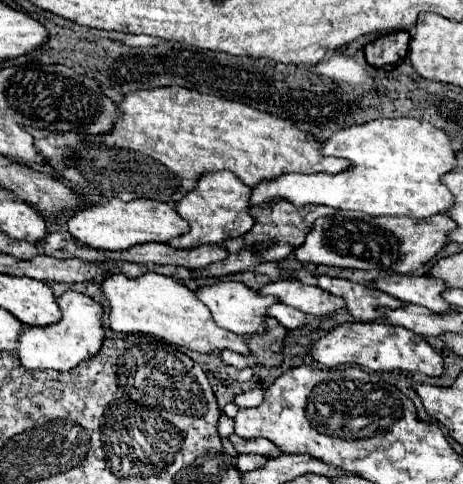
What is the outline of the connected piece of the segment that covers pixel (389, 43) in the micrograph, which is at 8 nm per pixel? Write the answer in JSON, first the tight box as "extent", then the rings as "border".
{"extent":[364,30,410,70],"border":[[[404,30],[384,34],[376,42],[370,42],[364,48],[366,60],[374,68],[390,70],[404,62],[404,58],[408,56],[408,44],[410,44],[410,34]]]}

